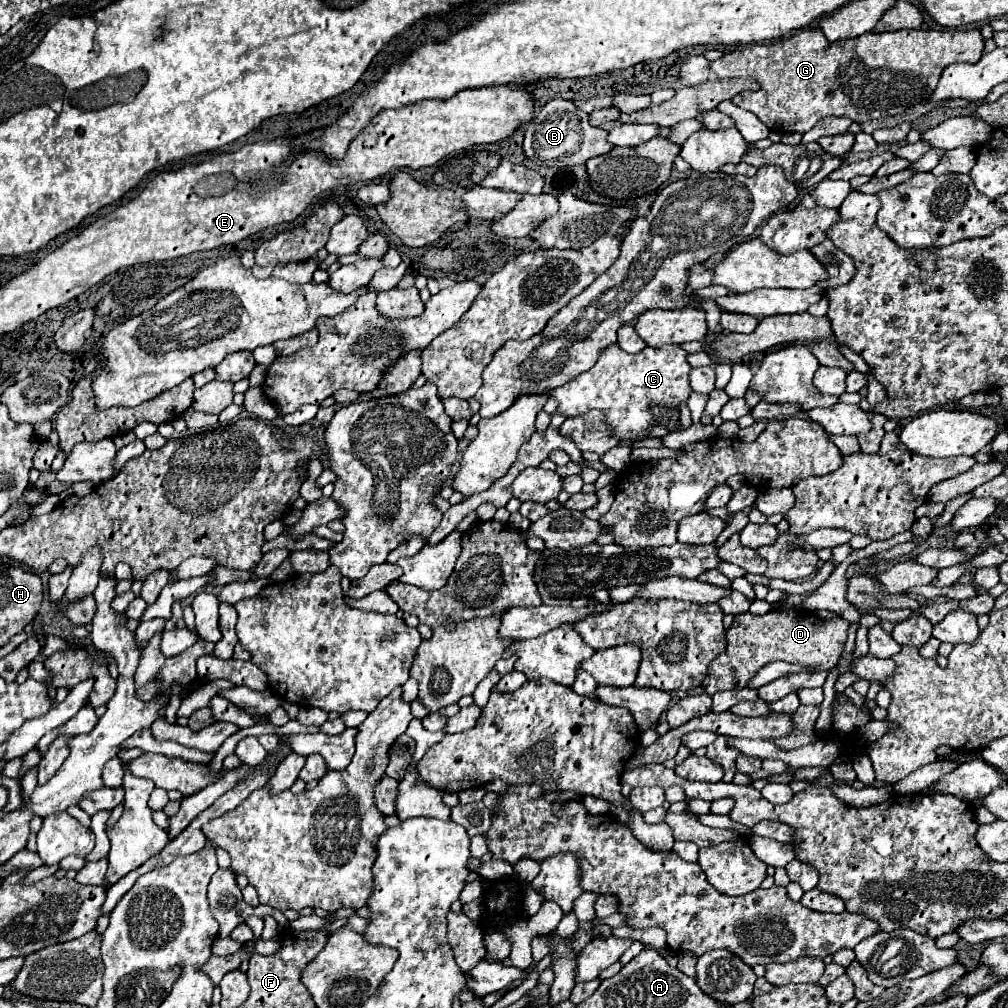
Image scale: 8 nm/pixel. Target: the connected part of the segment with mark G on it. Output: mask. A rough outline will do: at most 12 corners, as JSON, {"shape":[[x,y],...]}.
{"shape":[[820,29],[712,61],[754,77],[738,93],[770,131],[900,115],[952,63],[978,29]]}

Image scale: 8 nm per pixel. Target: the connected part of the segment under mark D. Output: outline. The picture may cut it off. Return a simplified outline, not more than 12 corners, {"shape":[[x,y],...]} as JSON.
{"shape":[[804,607],[736,615],[708,695],[772,661],[830,671],[850,623]]}

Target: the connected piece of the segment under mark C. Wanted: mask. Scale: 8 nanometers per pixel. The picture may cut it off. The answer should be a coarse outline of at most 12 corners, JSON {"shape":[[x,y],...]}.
{"shape":[[614,343],[554,389],[568,417],[600,409],[616,437],[656,425],[650,403],[688,401],[680,345]]}

